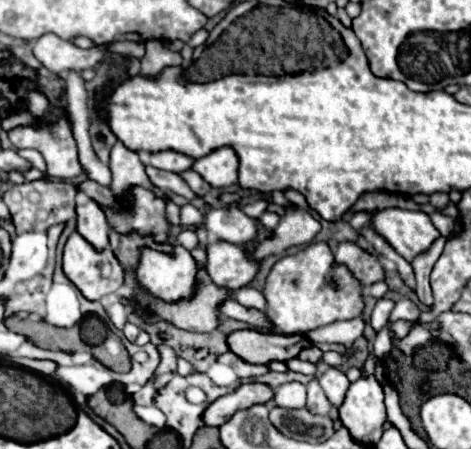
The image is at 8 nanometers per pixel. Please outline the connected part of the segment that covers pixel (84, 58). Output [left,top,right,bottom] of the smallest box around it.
[32,34,104,74]

